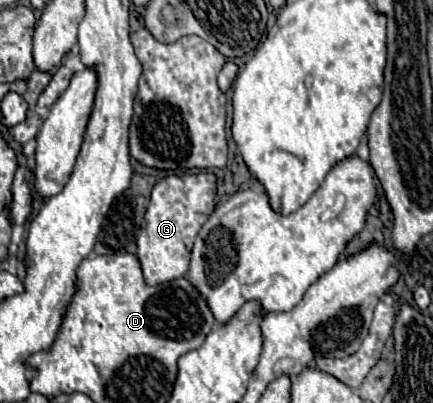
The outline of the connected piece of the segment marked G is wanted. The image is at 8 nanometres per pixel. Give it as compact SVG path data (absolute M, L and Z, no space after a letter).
M213 172L173 174L165 176L153 186L151 202L145 212L143 228L137 238L137 256L147 284L171 282L187 274L193 240L209 214L217 206L217 178Z

